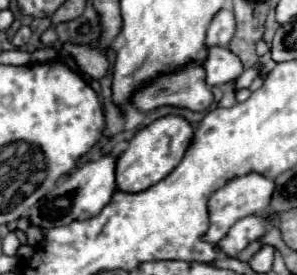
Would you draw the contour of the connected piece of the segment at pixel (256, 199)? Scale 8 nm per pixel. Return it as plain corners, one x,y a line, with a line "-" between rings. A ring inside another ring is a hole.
245,175
245,177
237,177
233,181
229,181
225,187
217,189
211,199
209,199
209,235
207,241
217,245
221,237
225,237
225,231
239,219
255,215
255,213
263,213
265,207
269,205
273,193
273,181
265,179
261,175

